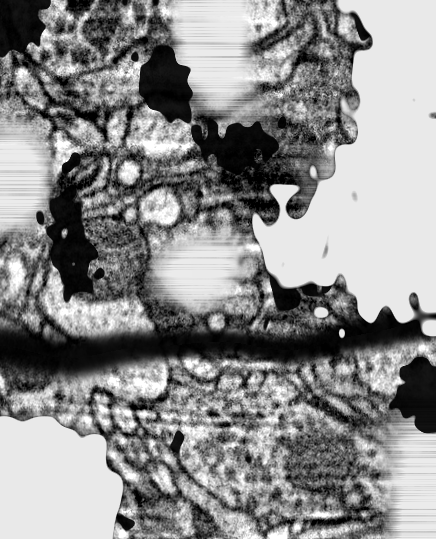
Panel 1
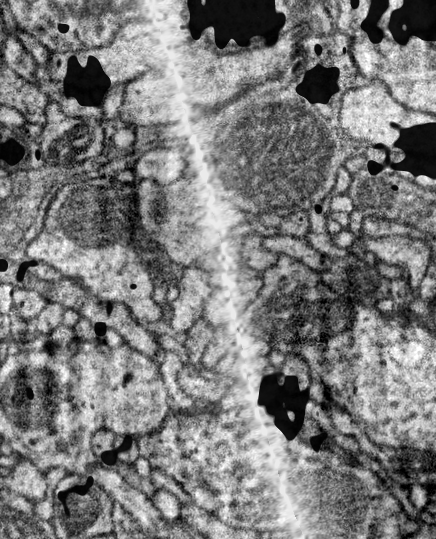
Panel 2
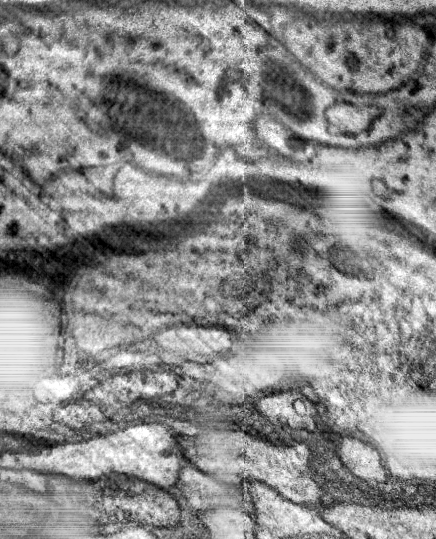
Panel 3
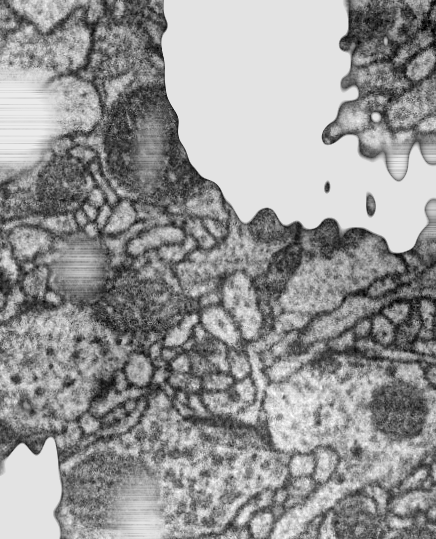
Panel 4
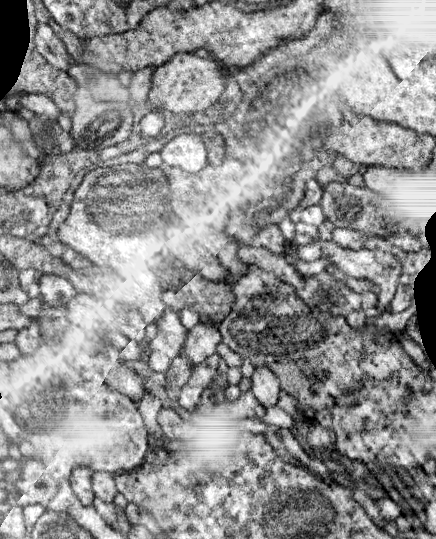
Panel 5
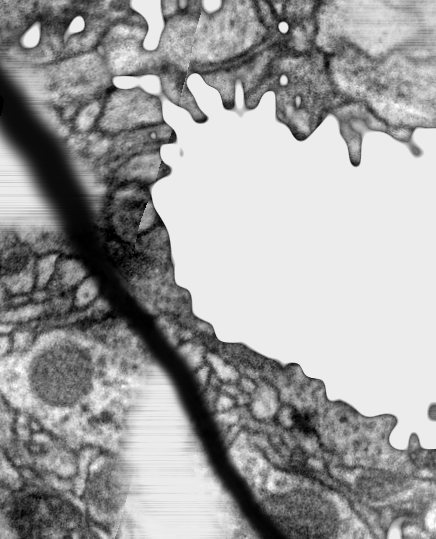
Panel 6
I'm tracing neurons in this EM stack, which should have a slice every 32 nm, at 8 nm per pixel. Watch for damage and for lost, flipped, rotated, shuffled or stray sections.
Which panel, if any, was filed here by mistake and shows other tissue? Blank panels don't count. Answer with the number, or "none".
3

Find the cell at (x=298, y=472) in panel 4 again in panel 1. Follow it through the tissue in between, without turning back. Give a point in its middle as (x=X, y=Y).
(x=122, y=413)

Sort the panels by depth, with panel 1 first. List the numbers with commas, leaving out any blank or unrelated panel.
1, 5, 2, 6, 4

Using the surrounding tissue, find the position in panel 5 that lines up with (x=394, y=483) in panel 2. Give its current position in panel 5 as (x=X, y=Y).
(x=365, y=497)

